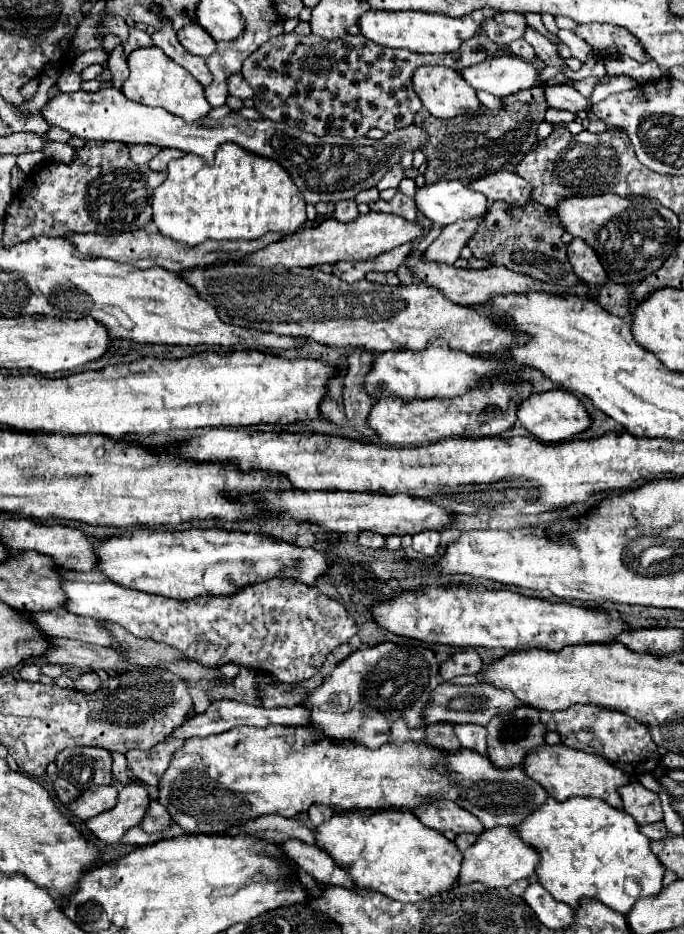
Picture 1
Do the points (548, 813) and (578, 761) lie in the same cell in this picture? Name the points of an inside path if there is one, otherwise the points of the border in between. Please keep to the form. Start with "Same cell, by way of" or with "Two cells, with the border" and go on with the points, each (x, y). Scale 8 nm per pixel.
Two cells, with the border (548, 795), (551, 795), (551, 798), (558, 801), (566, 801), (566, 799), (572, 797), (598, 798), (616, 809), (623, 810)

